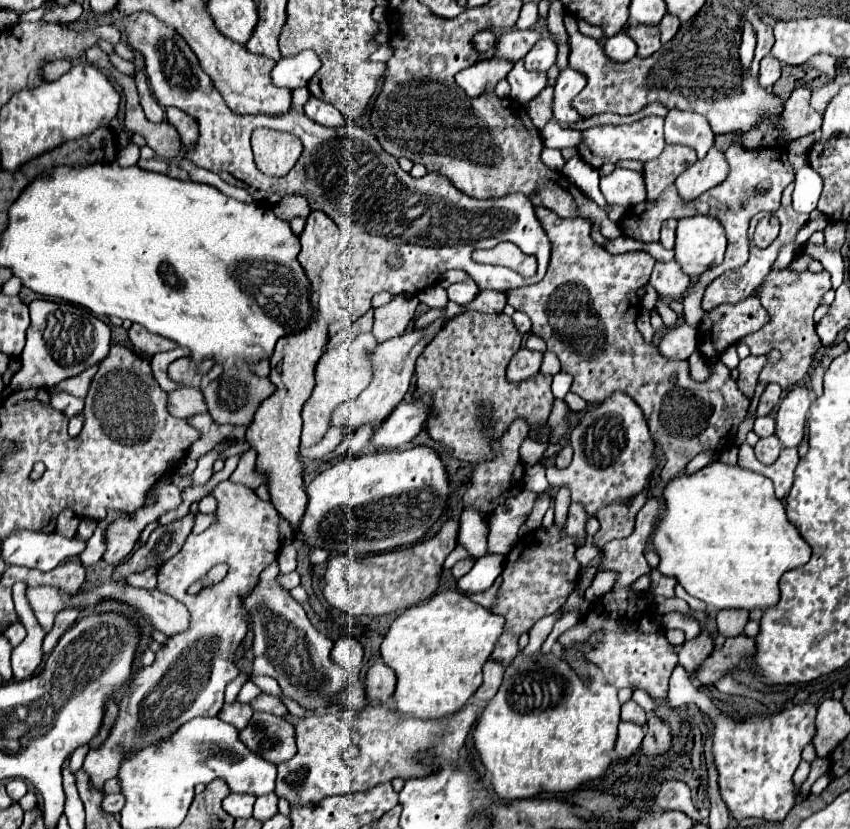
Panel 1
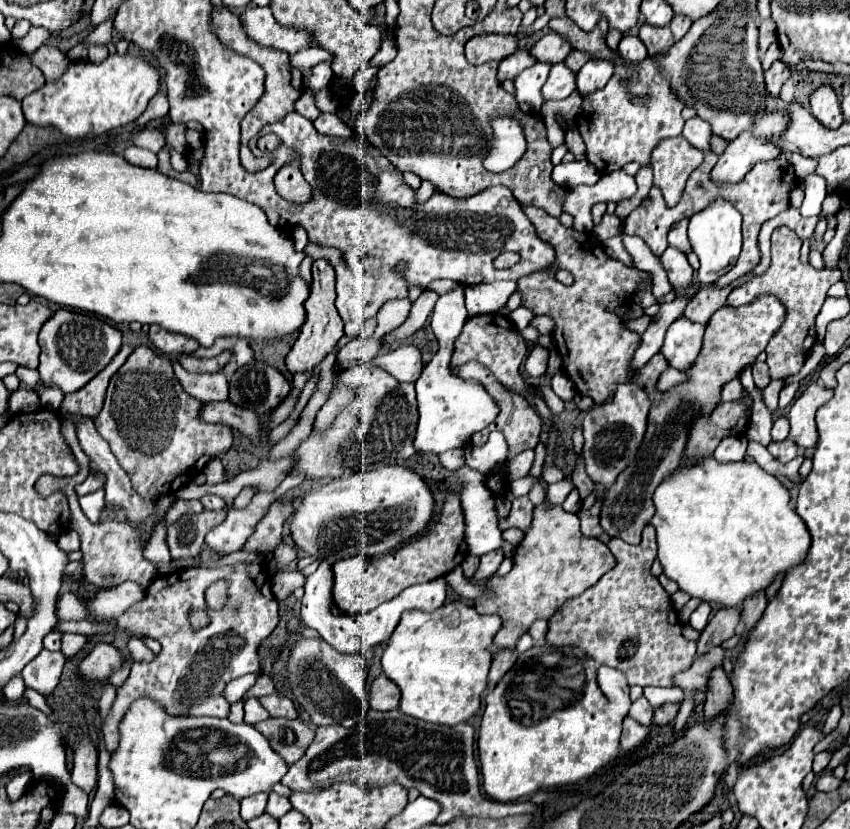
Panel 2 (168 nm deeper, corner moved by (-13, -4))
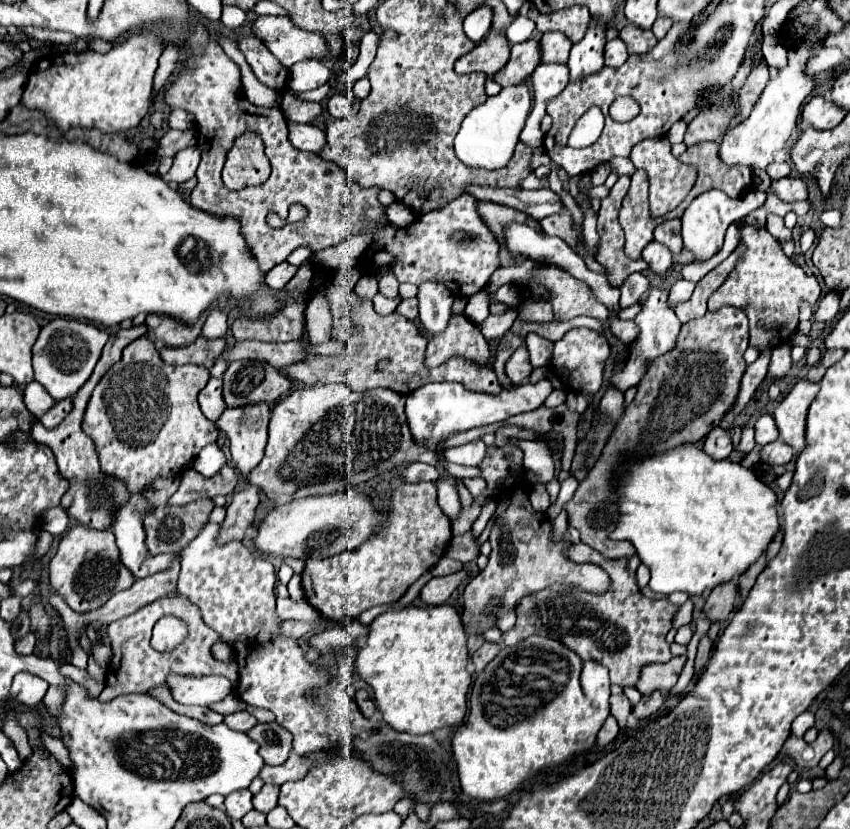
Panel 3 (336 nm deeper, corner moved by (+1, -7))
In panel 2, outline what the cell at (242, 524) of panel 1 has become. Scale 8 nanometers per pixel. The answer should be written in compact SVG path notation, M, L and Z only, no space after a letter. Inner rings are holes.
M238 562L234 566L220 568L198 566L158 576L152 586L146 588L146 598L132 606L132 610L116 622L134 636L156 638L162 644L162 652L154 662L136 662L128 680L116 690L114 706L104 722L104 742L108 754L116 750L118 724L136 698L152 698L166 708L166 714L172 716L228 718L230 704L224 698L226 682L260 670L258 648L276 628L278 620L278 602L272 594L270 574L262 562ZM252 566L256 566L256 574L252 572ZM220 578L230 582L230 600L222 610L210 610L204 602L204 590ZM190 610L206 610L210 622L204 628L194 630L186 618Z

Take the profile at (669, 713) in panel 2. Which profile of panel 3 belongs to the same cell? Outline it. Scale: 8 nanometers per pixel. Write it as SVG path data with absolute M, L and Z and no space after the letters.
M660 691L650 693L650 695L642 695L642 701L638 705L632 707L632 713L636 719L648 719L650 715L654 715L664 703L664 697Z

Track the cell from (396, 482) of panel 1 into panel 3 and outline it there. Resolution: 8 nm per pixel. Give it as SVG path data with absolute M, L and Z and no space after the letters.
M354 491L344 495L336 493L302 497L292 503L280 505L266 515L266 519L258 527L258 535L254 537L254 547L266 555L270 553L296 559L324 559L362 545L362 541L372 535L378 517L380 513L372 507L370 497Z

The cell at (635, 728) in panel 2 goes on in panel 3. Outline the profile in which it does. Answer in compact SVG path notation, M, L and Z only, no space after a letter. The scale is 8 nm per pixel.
M608 717L606 721L604 721L604 725L602 725L602 729L598 731L598 737L596 737L596 743L600 745L600 747L604 747L604 745L608 745L616 735L618 735L618 731L620 731L620 727L618 727L618 723L614 721L614 717Z

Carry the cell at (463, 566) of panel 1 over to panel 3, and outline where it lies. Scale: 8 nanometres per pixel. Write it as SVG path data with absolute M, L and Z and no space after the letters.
M442 557L438 559L438 563L434 565L434 569L430 569L430 573L434 577L444 577L444 575L450 575L450 573L456 573L462 569L462 563L456 561L456 559L450 559L450 557Z

